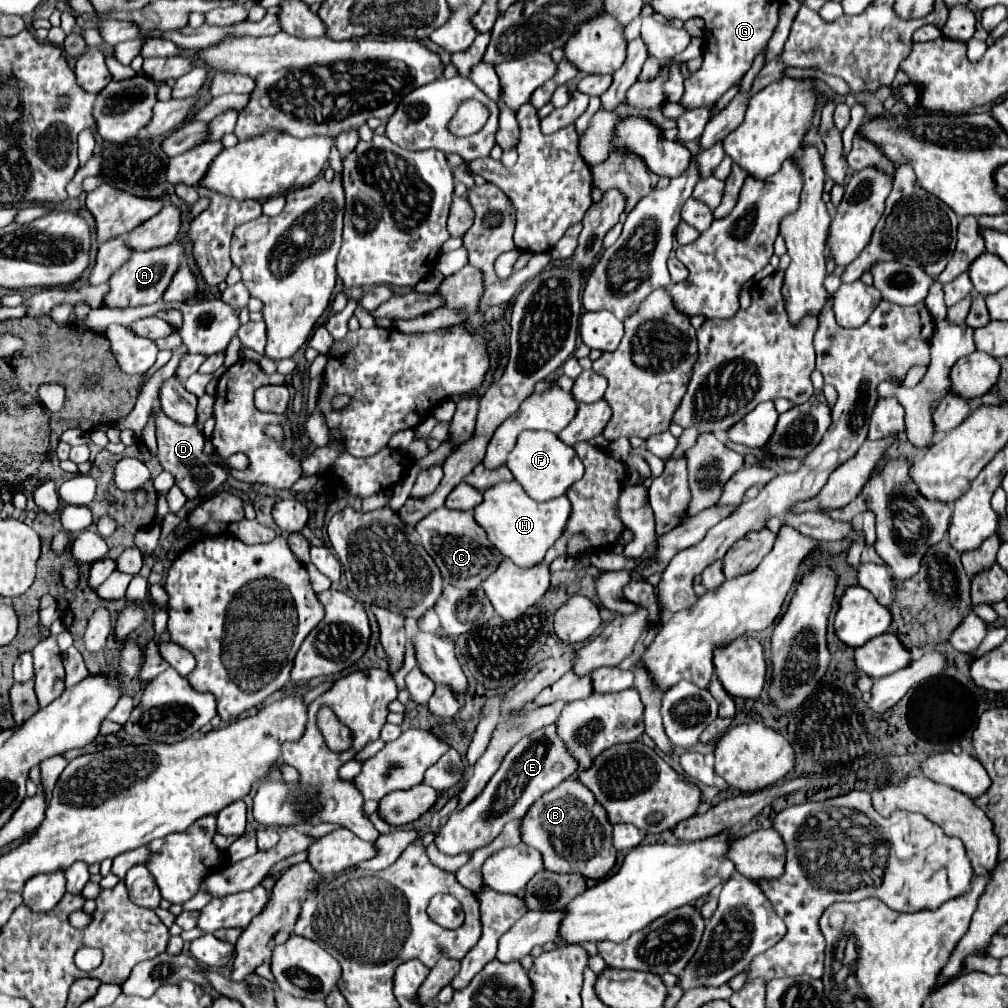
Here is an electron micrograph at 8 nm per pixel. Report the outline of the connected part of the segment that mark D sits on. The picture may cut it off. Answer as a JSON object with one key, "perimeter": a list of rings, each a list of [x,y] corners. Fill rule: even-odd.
{"perimeter":[[[162,411],[156,417],[156,439],[158,439],[158,463],[164,471],[172,473],[176,485],[186,495],[186,499],[198,499],[198,495],[214,495],[220,485],[228,479],[228,473],[214,465],[208,455],[204,455],[204,435],[200,429],[178,425],[168,419]]]}

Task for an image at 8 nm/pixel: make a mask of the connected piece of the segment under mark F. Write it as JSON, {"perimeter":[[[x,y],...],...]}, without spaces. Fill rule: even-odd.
{"perimeter":[[[548,431],[520,433],[518,443],[514,451],[506,457],[504,465],[512,471],[514,479],[534,501],[548,501],[552,497],[564,495],[566,489],[584,475],[584,465],[578,459],[576,451],[570,445],[564,445],[564,441],[560,441],[558,435],[552,435]]]}

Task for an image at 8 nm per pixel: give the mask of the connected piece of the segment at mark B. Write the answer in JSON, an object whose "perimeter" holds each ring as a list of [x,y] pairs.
{"perimeter":[[[568,779],[556,789],[544,793],[544,797],[540,797],[540,801],[536,801],[536,805],[532,805],[532,809],[528,809],[528,813],[520,819],[520,837],[526,845],[542,853],[544,869],[554,873],[580,873],[586,879],[600,879],[612,869],[612,865],[616,863],[616,849],[612,847],[612,825],[608,823],[608,817],[606,823],[596,821],[596,817],[592,815],[594,805],[596,799],[584,785],[580,781]]]}

